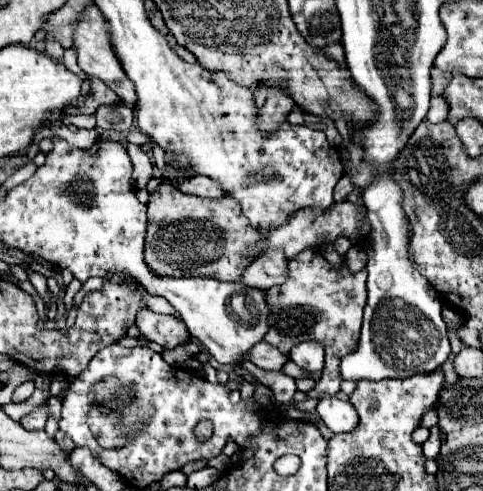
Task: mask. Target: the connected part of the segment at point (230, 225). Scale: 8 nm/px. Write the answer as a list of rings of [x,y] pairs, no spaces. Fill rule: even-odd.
[[[161,183],[157,191],[151,193],[147,203],[147,219],[149,227],[145,237],[145,261],[159,275],[217,277],[217,281],[237,281],[243,269],[251,263],[249,259],[241,257],[241,251],[265,235],[247,223],[247,217],[241,213],[241,207],[231,197],[203,199],[195,195],[185,195],[179,189],[173,189],[173,185],[169,183]]]

